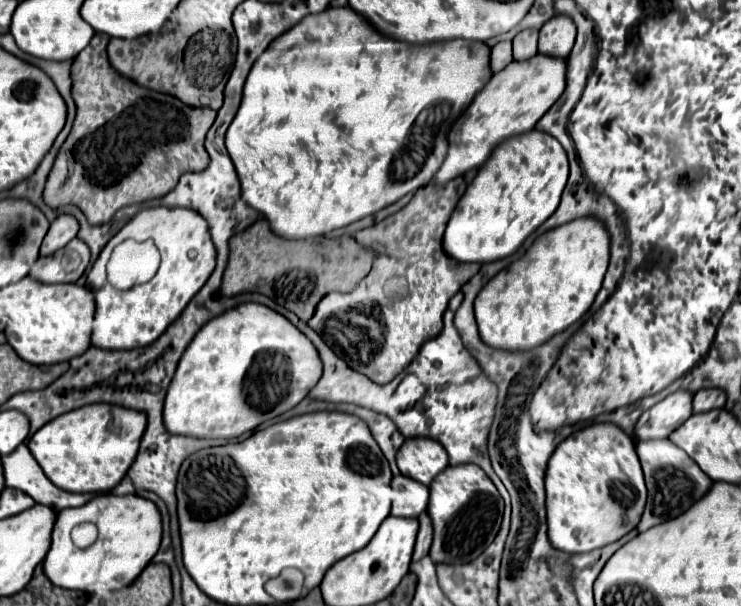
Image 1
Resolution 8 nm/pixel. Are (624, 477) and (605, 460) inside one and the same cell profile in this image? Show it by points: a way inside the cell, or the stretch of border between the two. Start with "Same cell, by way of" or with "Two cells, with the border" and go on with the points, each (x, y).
Same cell, by way of (623, 477)

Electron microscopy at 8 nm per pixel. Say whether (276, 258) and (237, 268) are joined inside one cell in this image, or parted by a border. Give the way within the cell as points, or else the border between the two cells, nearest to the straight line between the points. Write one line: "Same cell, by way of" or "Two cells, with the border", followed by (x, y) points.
Same cell, by way of (256, 264)

